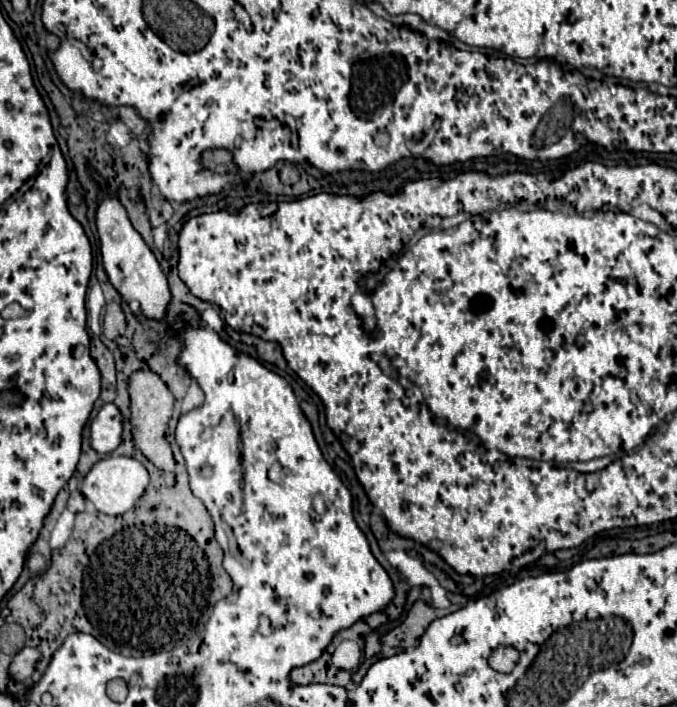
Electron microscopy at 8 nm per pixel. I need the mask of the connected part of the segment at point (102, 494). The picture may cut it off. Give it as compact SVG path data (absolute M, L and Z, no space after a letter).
M109 456L105 460L99 460L91 468L91 472L85 476L79 488L99 512L117 516L131 510L137 504L137 500L145 494L147 486L149 486L149 472L139 460L127 456Z

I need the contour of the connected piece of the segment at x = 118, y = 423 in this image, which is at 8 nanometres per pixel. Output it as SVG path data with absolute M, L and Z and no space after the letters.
M105 404L91 422L91 446L101 454L113 452L121 444L123 416L115 404Z

